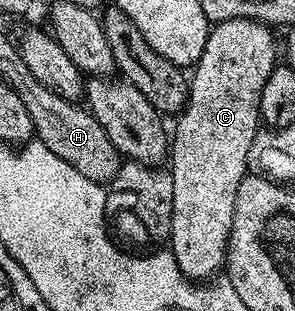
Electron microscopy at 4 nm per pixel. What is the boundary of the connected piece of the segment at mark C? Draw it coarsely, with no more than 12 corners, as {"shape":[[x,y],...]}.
{"shape":[[218,21],[169,140],[169,250],[227,262],[277,67],[270,27]]}

